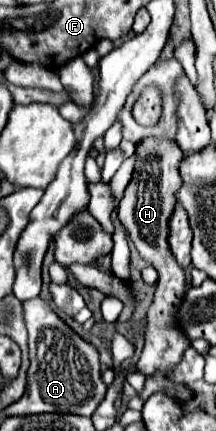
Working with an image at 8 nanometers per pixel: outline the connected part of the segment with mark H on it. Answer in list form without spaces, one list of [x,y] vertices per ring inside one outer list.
[[[142,139],[142,143],[136,143],[136,163],[132,179],[124,191],[124,197],[118,205],[118,219],[126,227],[130,239],[134,241],[138,253],[146,263],[150,263],[158,271],[158,285],[154,303],[148,309],[148,321],[146,321],[146,345],[142,349],[140,361],[136,363],[136,369],[144,375],[162,373],[168,375],[174,365],[182,361],[182,355],[186,347],[190,347],[190,339],[174,327],[174,315],[178,313],[178,307],[182,305],[182,295],[186,295],[188,285],[184,277],[184,269],[176,263],[176,259],[170,253],[168,247],[168,219],[176,205],[176,191],[182,185],[178,163],[182,161],[182,149],[176,145],[174,139]]]

